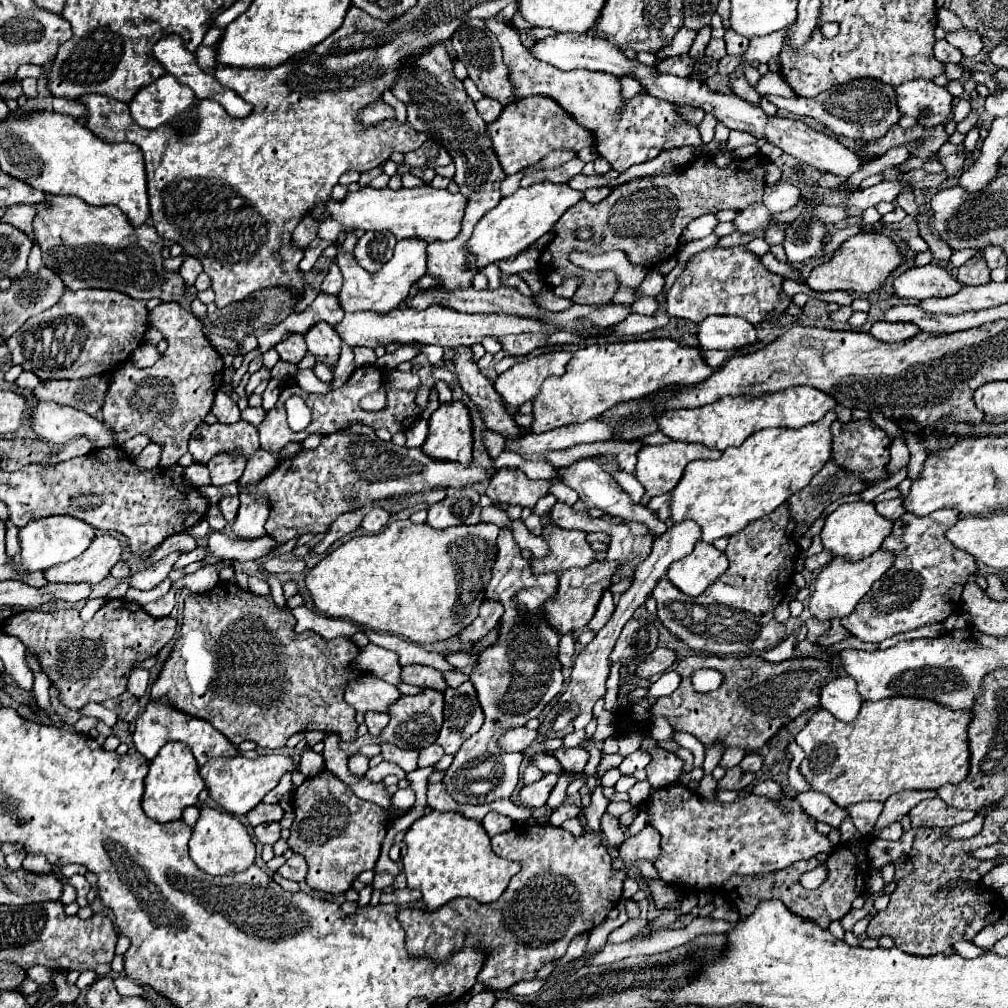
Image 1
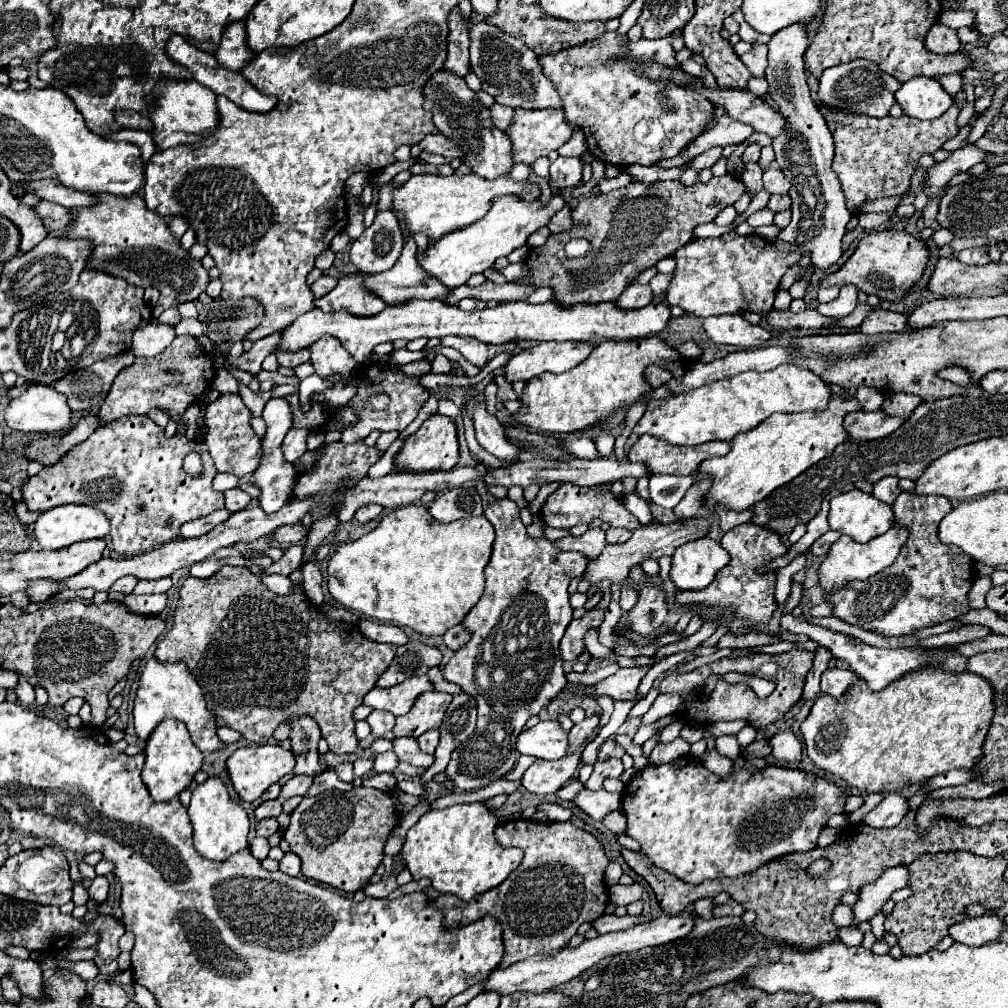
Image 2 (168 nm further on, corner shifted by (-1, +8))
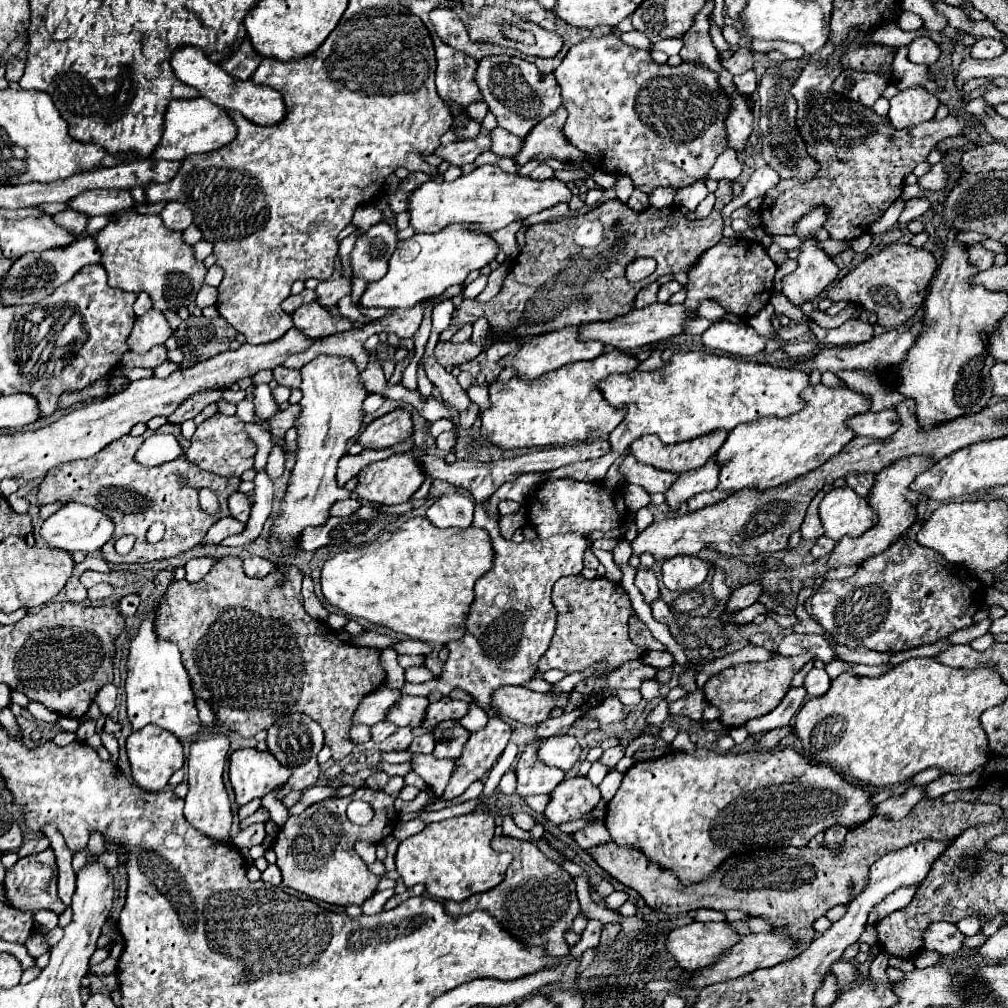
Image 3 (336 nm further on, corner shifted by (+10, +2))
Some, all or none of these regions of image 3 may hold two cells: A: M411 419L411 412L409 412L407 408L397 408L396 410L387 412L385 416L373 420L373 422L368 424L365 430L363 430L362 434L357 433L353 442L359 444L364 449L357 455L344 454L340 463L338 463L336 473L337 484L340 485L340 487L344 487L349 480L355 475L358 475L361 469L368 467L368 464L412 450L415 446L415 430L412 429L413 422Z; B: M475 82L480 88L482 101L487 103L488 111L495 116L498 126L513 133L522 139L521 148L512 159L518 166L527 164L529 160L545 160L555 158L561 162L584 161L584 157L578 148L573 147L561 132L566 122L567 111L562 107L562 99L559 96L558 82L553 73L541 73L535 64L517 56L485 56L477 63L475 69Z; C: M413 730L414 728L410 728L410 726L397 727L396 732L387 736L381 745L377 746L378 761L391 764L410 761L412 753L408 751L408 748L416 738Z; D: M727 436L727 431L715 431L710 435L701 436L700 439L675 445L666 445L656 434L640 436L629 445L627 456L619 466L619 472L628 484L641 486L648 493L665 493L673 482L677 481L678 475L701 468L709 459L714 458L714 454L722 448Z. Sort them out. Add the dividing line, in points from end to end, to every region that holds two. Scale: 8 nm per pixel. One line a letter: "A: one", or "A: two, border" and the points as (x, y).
A: two, border (412, 429), (403, 440), (387, 447), (364, 449)
B: two, border (561, 107), (558, 107), (535, 123), (523, 138)
C: two, border (407, 751), (381, 750), (379, 752)
D: two, border (627, 452), (641, 463), (678, 474)

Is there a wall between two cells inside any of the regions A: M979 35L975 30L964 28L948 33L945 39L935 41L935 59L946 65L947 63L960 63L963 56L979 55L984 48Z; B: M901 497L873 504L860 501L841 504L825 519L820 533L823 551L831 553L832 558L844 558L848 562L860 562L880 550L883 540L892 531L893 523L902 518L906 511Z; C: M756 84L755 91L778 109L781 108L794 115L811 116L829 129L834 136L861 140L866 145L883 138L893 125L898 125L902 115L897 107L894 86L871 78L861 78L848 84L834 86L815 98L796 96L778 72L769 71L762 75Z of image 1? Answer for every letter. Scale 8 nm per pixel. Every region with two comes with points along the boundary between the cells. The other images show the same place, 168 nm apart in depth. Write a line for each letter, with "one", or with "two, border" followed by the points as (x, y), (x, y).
A: two, border (944, 39), (954, 46), (963, 55)
B: two, border (874, 504), (874, 508), (879, 514), (893, 522)
C: two, border (763, 96), (766, 93), (783, 97), (795, 96)

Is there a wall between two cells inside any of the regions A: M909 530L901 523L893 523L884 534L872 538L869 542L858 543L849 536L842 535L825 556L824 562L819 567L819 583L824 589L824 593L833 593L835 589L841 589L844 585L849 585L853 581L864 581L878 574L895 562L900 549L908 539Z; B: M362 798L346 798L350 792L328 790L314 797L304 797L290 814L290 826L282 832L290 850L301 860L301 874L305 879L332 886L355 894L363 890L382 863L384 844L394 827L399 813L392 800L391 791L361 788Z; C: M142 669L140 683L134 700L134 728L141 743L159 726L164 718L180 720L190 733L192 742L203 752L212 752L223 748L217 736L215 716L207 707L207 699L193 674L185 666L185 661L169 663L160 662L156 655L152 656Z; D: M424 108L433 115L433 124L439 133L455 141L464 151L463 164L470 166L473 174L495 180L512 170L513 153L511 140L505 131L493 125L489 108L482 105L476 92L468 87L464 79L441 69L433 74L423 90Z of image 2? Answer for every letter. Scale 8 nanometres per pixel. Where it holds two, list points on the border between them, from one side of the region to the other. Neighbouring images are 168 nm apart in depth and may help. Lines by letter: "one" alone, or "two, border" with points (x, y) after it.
A: one
B: one
C: one
D: one

